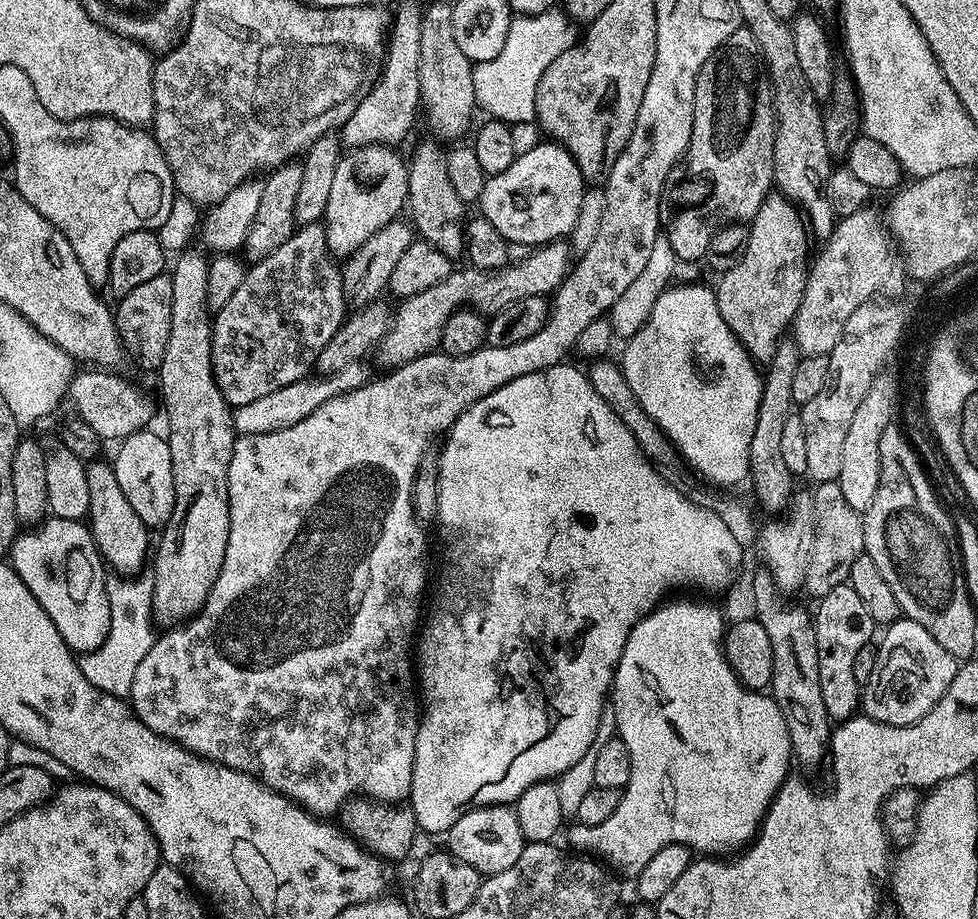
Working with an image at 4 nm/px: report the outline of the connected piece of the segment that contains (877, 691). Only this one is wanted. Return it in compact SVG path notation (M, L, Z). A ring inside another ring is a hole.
M901 618L893 624L887 625L884 637L876 648L876 665L874 674L870 674L870 682L862 688L862 708L873 720L879 720L881 724L913 724L921 720L927 712L946 694L950 682L954 678L958 667L957 657L946 654L934 638L930 638L930 630L918 626L918 622Z

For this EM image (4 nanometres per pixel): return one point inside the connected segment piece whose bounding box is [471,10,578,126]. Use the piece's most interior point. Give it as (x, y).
(506, 86)

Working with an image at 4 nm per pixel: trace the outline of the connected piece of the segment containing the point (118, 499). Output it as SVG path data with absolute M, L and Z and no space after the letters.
M104 458L93 459L87 465L86 475L88 478L88 493L90 494L90 506L86 520L90 525L90 539L95 551L103 563L105 560L117 572L117 577L135 577L143 569L140 567L143 566L144 559L146 559L146 564L150 556L148 532L144 529L146 521L138 511L137 505L135 508L128 501L128 496L124 493L123 486L120 485L121 477L118 472L118 477L116 477L115 470L104 461Z

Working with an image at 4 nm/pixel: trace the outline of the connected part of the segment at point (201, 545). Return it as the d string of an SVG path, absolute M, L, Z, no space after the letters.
M212 333L206 337L200 337L199 340L188 341L184 344L176 344L176 352L172 352L169 344L164 351L164 357L158 369L160 375L160 392L164 395L164 412L168 415L168 432L166 431L166 439L168 449L170 450L170 462L172 463L172 473L174 474L174 510L172 517L167 524L163 525L160 536L160 545L155 545L154 559L151 561L152 569L152 619L157 625L160 624L176 624L187 621L189 618L195 617L200 611L200 607L206 602L206 598L212 589L212 583L218 578L218 570L222 566L222 558L226 550L226 542L228 541L228 459L232 453L234 443L234 422L230 416L230 405L224 400L224 396L217 390L216 381L212 377Z

